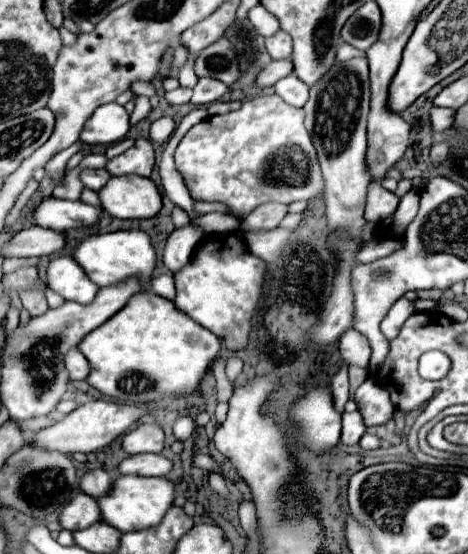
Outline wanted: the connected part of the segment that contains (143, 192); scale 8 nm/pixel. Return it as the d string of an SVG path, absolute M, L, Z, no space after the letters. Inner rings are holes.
M111 177L99 191L101 207L119 219L151 219L161 211L161 193L147 177Z

